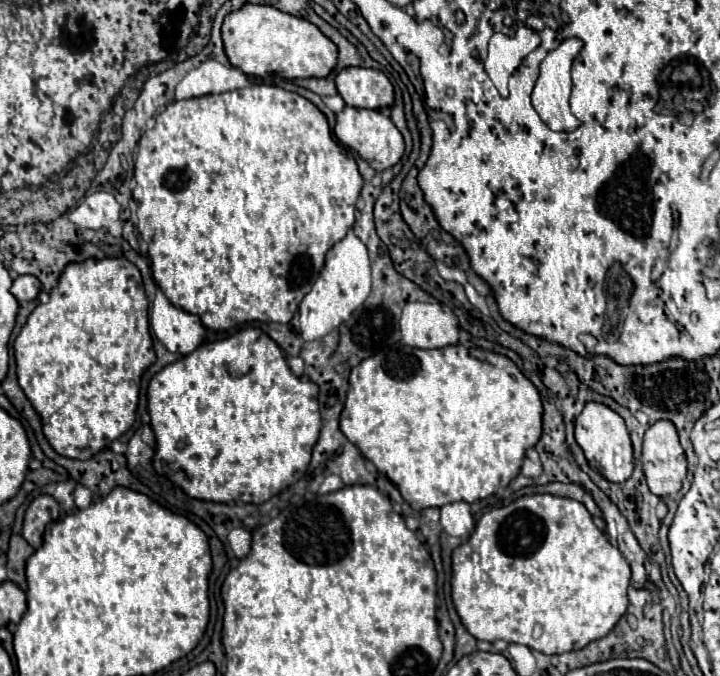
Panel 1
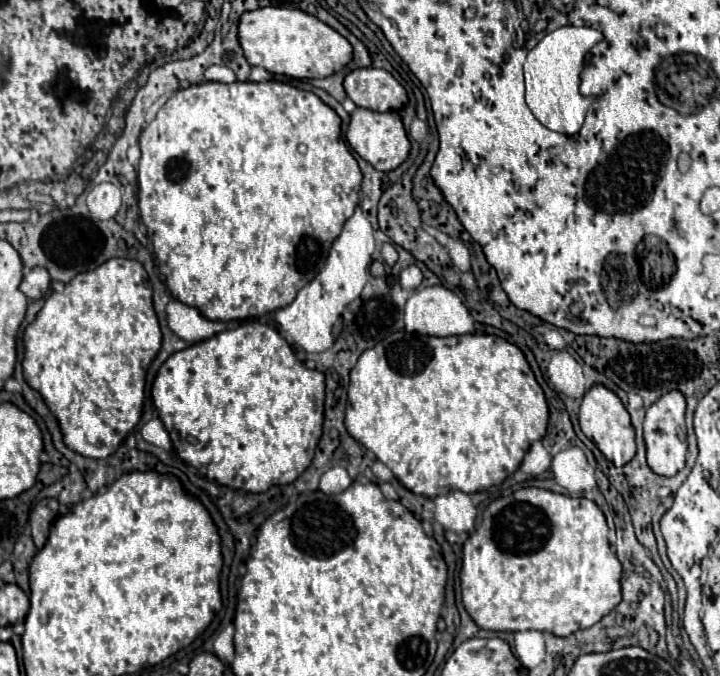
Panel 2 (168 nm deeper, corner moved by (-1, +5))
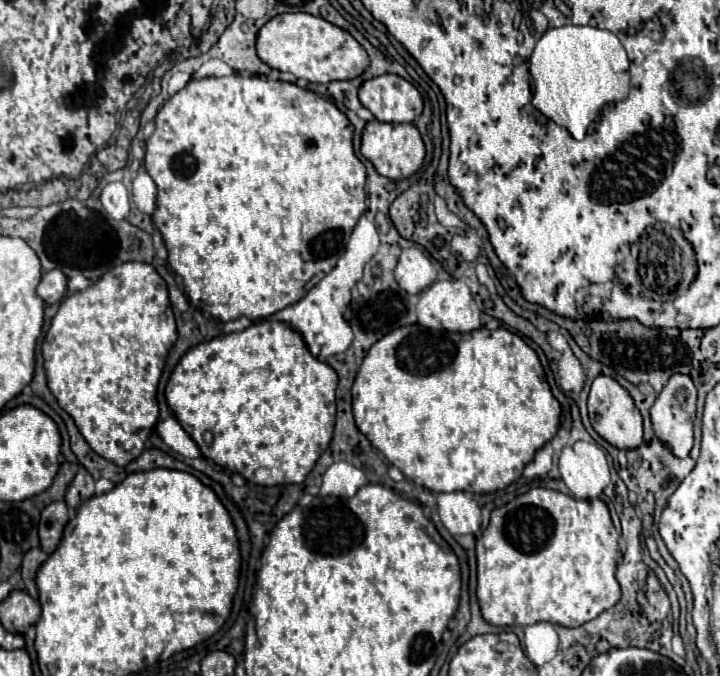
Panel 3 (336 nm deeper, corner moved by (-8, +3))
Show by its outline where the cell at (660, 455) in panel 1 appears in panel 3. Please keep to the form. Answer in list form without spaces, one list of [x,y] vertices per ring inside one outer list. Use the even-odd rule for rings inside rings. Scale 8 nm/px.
[[[672,374],[668,378],[666,386],[662,388],[662,392],[658,394],[654,406],[650,408],[650,416],[652,416],[652,426],[654,426],[656,436],[672,448],[672,454],[678,458],[688,456],[692,450],[692,444],[694,444],[692,424],[696,418],[696,386],[692,384],[690,376]]]

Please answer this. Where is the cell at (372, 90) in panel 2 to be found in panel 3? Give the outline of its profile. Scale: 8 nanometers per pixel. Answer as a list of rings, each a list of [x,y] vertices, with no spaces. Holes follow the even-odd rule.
[[[396,74],[366,80],[360,86],[360,102],[376,120],[390,124],[414,122],[424,108],[420,92]]]

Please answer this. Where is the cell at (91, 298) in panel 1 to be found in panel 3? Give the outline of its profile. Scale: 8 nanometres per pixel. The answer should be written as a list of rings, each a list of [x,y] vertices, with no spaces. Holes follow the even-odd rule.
[[[140,262],[116,266],[82,292],[68,296],[60,304],[50,324],[50,330],[42,342],[48,386],[58,404],[74,418],[90,448],[116,466],[126,466],[138,458],[138,454],[142,454],[146,448],[150,434],[154,432],[160,416],[156,388],[176,338],[178,332],[168,300],[168,286],[150,264]]]

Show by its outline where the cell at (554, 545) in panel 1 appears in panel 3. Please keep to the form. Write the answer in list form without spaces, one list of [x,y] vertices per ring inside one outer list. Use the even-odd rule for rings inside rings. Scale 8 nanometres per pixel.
[[[532,488],[526,494],[504,504],[502,508],[492,510],[490,524],[486,526],[480,540],[476,542],[476,556],[478,556],[478,590],[476,590],[476,594],[478,594],[480,610],[482,610],[484,620],[494,626],[530,626],[536,622],[552,622],[552,624],[562,624],[562,626],[574,628],[574,626],[582,626],[584,622],[594,620],[600,612],[612,608],[620,600],[620,586],[614,576],[616,558],[618,558],[618,532],[610,520],[608,506],[598,498],[596,500],[578,500],[578,498],[572,498],[568,494],[562,494],[562,492],[556,492],[550,488]]]

